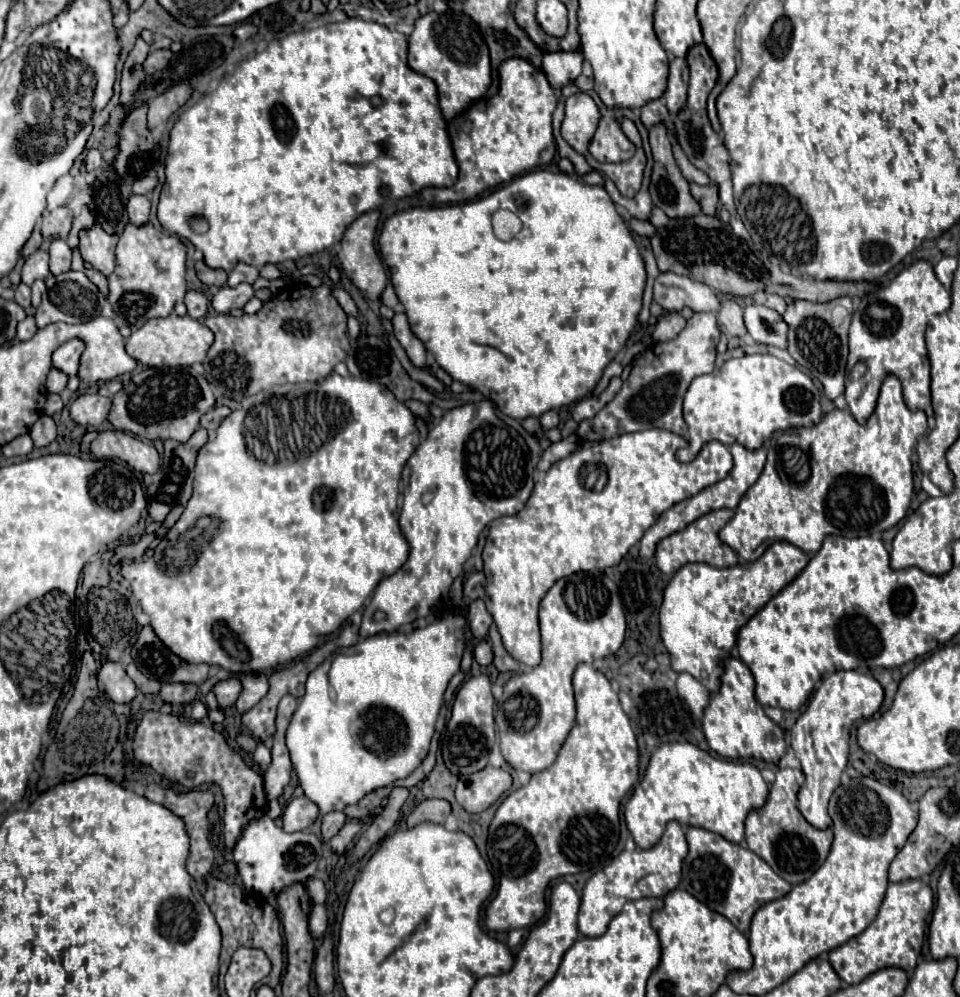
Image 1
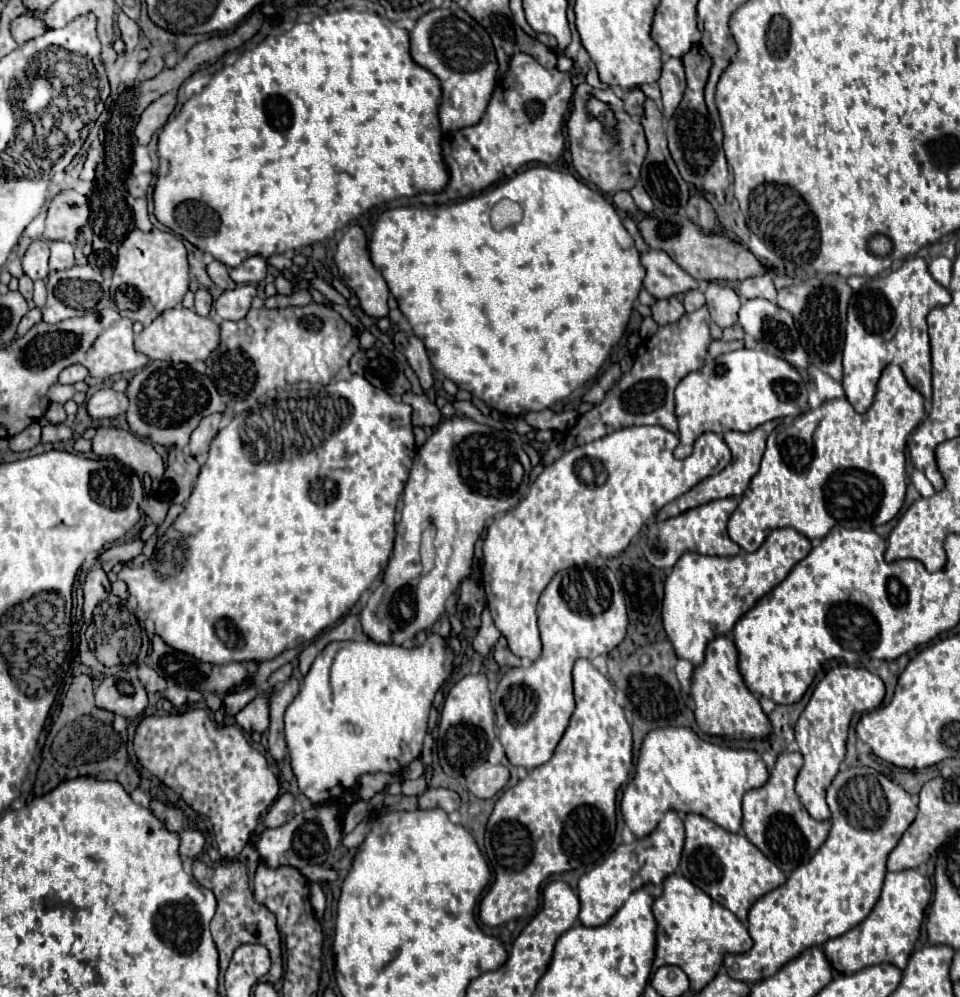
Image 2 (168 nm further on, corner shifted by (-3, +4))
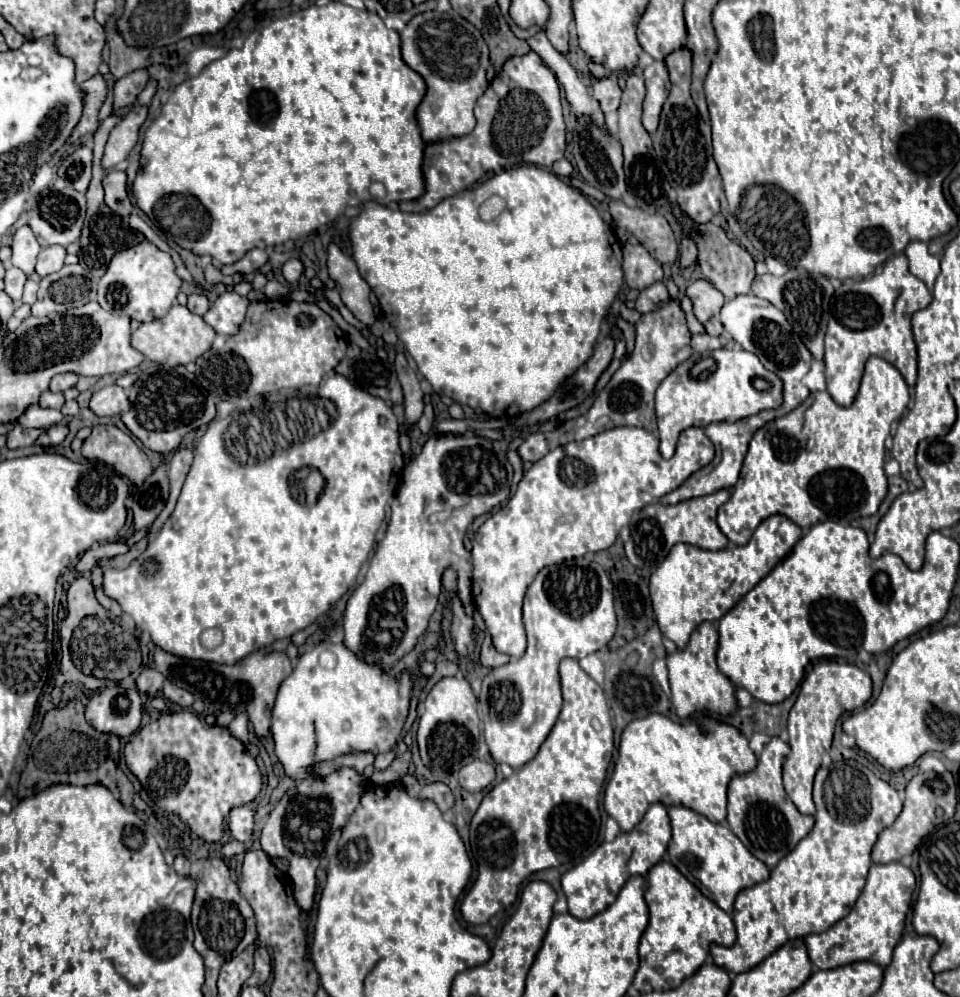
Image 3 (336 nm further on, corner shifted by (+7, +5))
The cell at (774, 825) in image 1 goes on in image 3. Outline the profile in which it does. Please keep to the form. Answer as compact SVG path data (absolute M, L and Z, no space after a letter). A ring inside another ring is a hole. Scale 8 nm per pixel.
M774 736L762 750L758 766L752 772L736 774L728 784L728 828L744 842L744 846L768 868L776 866L808 830L814 826L812 816L798 812L782 786L782 764L790 746Z

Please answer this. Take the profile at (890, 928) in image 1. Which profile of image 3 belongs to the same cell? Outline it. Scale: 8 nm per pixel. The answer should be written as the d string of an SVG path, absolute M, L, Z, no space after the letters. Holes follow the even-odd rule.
M900 862L872 864L866 878L866 886L860 892L850 914L838 920L826 932L806 936L806 950L810 962L822 970L860 960L876 962L882 968L888 966L888 962L892 962L892 950L896 942L900 942L902 938L902 928L906 912L912 902L914 888L916 888L916 876L912 874L910 868L902 866Z

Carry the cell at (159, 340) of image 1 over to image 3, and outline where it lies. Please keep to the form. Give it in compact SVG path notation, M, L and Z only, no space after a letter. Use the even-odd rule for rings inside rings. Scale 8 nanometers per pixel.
M176 304L170 308L170 312L164 318L142 324L136 332L132 332L132 346L138 352L142 352L146 358L150 358L152 362L170 364L170 366L178 366L178 364L186 366L188 362L196 362L200 354L210 350L214 336L216 332L212 330L212 326L204 322L202 316L196 316L186 306Z

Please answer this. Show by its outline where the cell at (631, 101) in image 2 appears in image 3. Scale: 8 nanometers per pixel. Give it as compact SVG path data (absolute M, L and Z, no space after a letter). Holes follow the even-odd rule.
M614 78L594 80L594 84L592 84L592 96L600 102L602 112L606 114L608 126L614 130L612 118L616 116L616 110L618 110L618 106L620 106L620 96L622 96L622 90L620 90L618 82L616 82Z

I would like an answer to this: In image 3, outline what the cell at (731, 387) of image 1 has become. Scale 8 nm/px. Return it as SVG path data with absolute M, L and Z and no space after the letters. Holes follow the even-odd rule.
M720 348L708 356L692 354L676 370L672 370L656 390L656 422L660 438L660 454L672 458L678 434L690 426L708 426L710 422L736 422L758 414L760 410L778 408L782 404L782 382L768 372L762 362L746 350Z

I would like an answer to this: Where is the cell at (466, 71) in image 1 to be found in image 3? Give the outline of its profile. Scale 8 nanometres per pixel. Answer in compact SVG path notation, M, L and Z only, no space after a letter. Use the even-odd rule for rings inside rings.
M434 10L414 16L400 38L404 62L426 82L426 96L416 110L422 140L428 144L468 136L476 126L474 104L488 86L486 70L490 62L482 34L468 20L454 20L452 14Z

